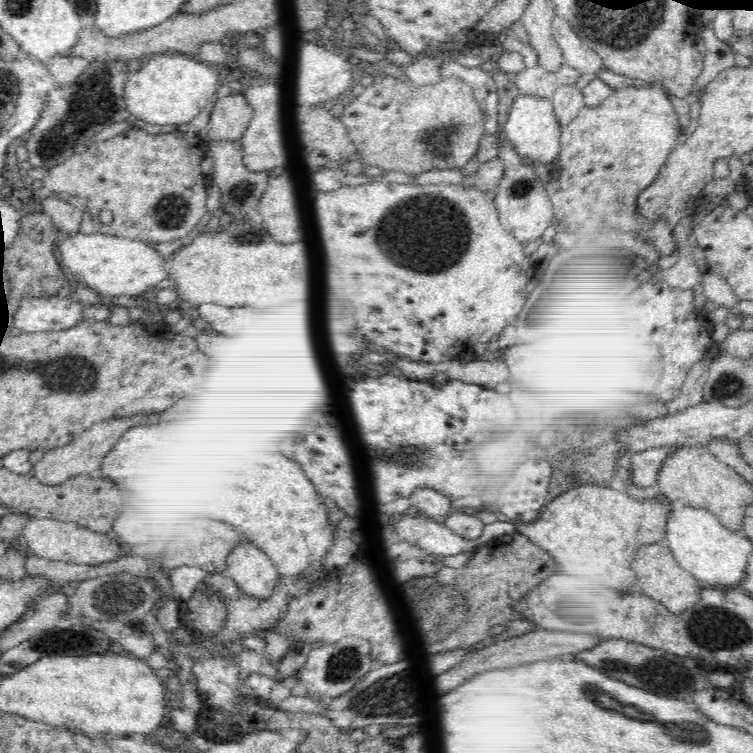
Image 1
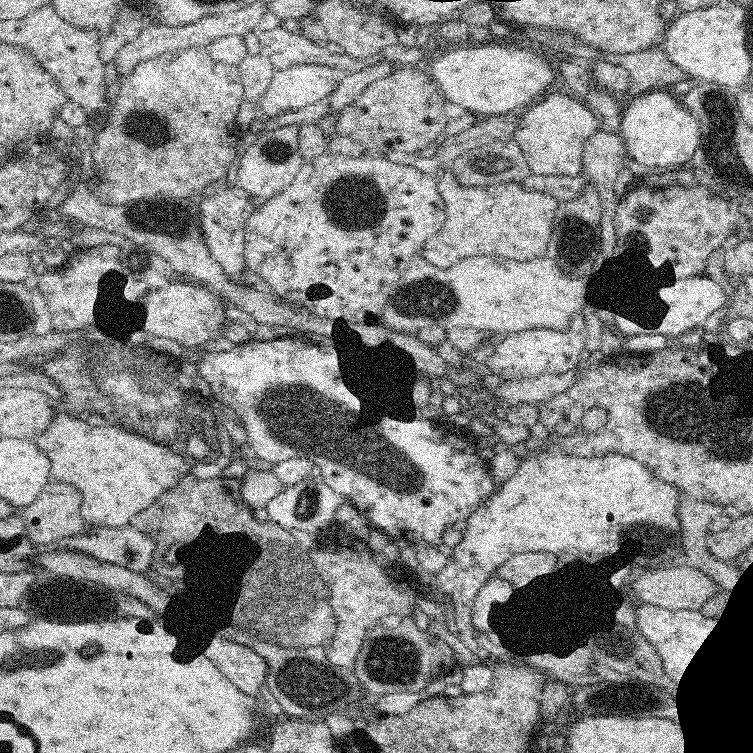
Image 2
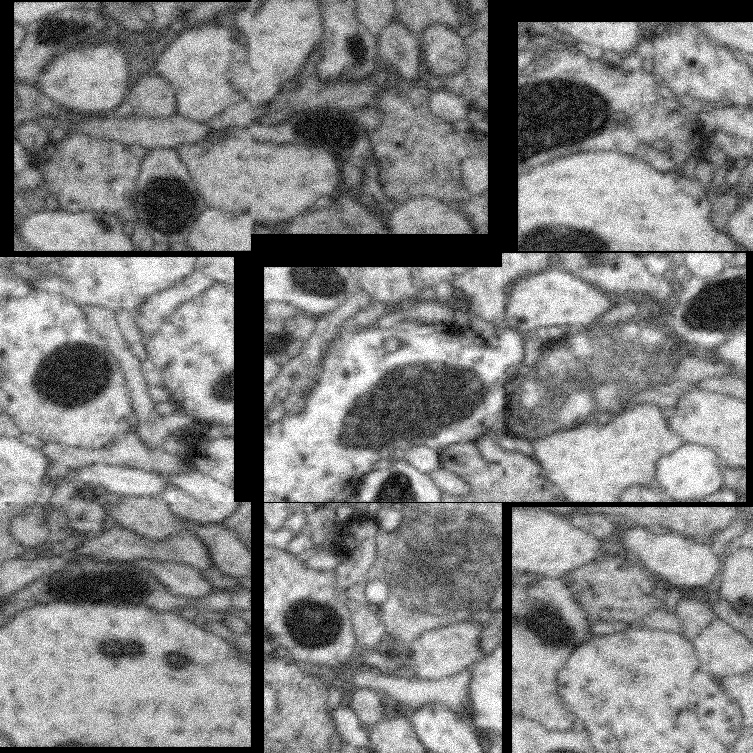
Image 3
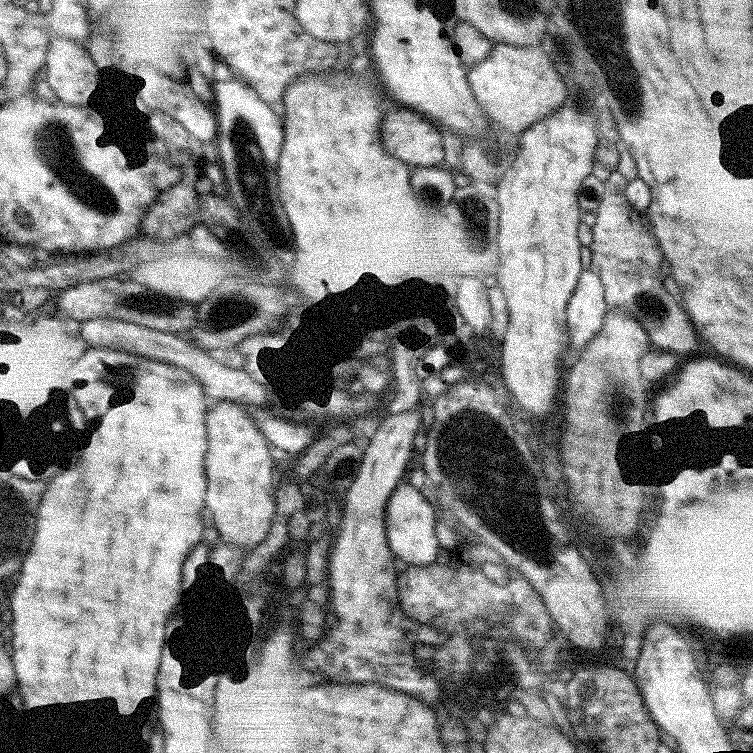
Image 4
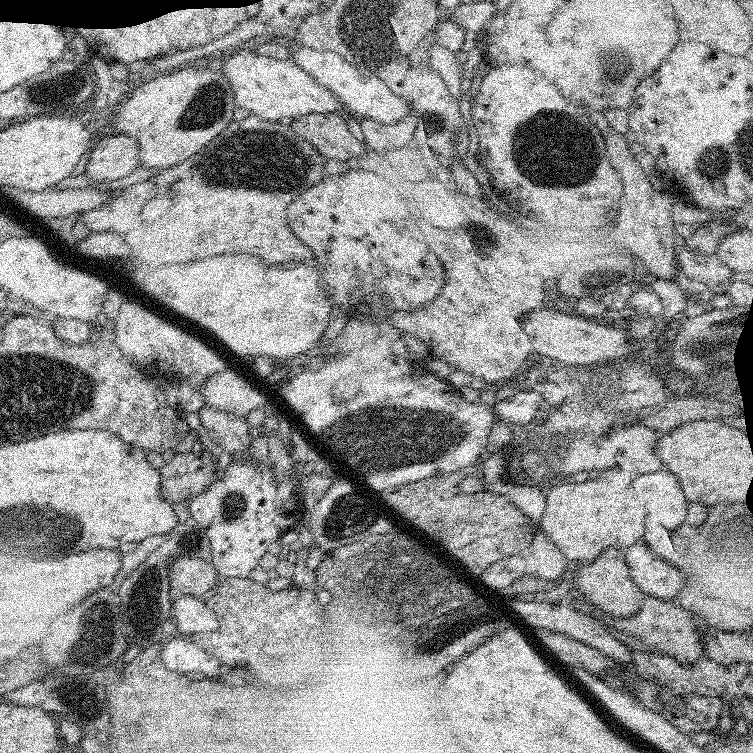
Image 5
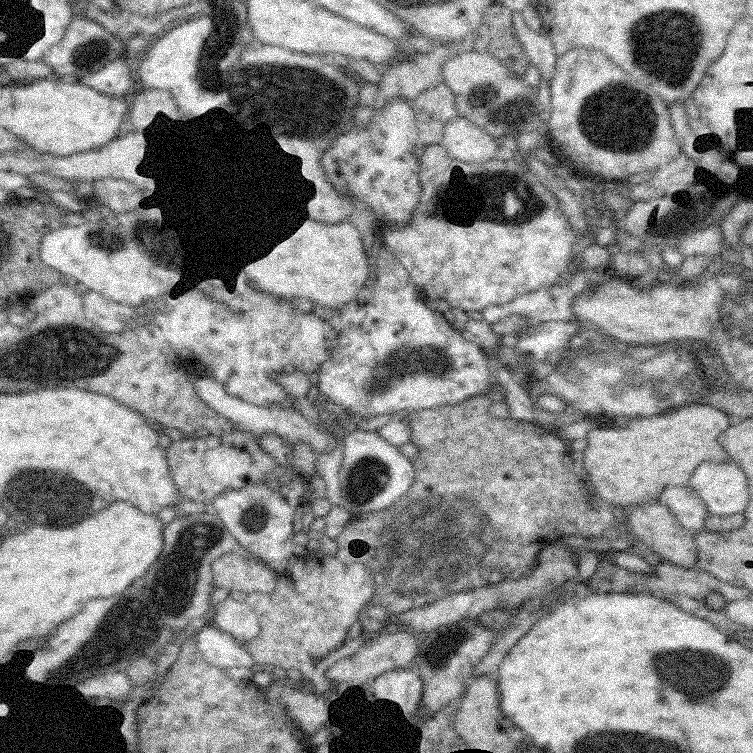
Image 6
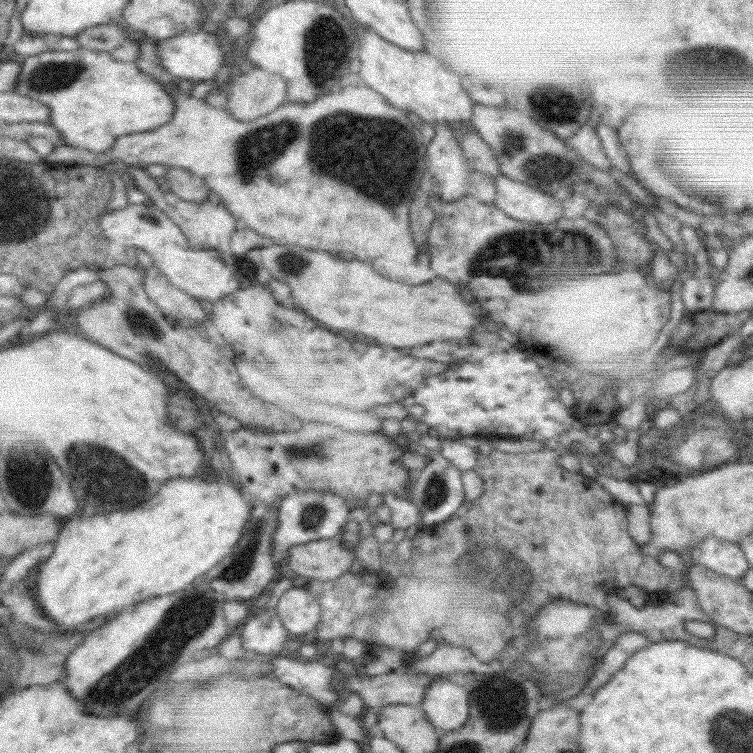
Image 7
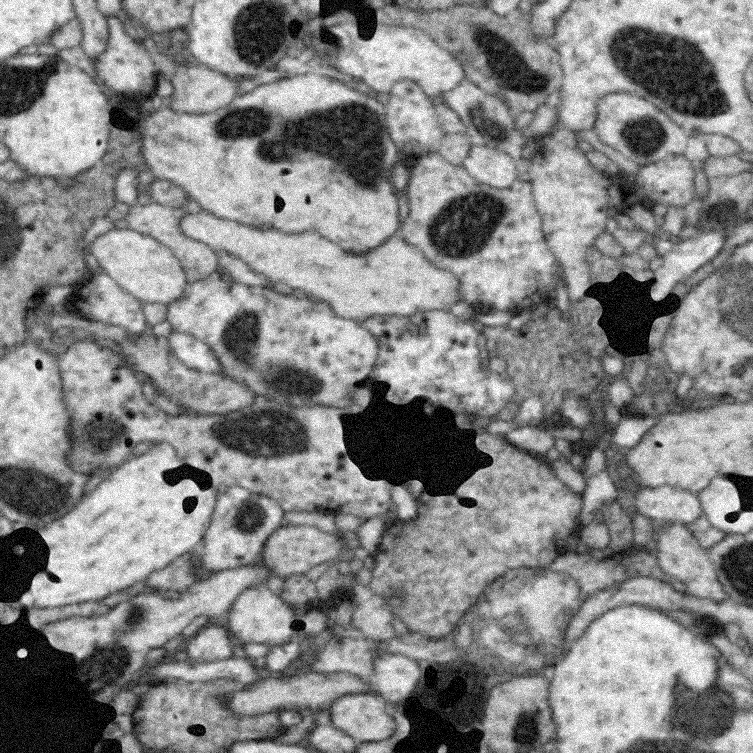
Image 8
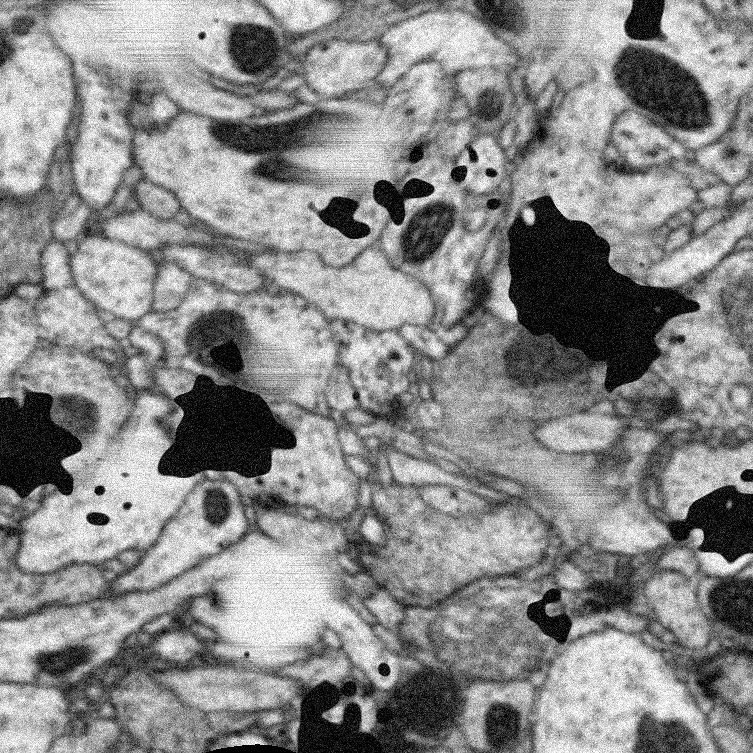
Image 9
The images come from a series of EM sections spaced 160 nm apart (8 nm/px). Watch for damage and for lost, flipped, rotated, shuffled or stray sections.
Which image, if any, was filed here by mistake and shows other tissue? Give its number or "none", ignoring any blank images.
4

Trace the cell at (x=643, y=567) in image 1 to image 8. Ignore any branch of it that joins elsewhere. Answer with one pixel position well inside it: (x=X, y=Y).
(x=680, y=557)

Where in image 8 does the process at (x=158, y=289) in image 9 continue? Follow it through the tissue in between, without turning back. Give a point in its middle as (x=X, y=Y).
(x=163, y=223)

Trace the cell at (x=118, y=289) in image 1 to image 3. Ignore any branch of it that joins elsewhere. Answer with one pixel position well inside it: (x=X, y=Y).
(x=92, y=244)

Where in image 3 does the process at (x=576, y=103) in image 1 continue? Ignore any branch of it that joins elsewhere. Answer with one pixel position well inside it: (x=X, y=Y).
(x=741, y=580)

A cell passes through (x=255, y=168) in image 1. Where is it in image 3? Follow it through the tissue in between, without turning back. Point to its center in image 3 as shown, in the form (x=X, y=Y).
(x=208, y=70)

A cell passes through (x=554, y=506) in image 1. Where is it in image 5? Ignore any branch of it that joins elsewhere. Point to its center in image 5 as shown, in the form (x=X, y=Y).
(x=584, y=518)

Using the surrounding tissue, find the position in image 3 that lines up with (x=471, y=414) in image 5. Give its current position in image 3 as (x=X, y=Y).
(x=499, y=371)

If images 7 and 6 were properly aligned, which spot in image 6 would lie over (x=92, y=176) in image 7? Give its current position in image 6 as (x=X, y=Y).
(x=53, y=206)

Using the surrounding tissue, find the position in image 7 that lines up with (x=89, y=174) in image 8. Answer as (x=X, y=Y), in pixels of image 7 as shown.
(x=128, y=166)

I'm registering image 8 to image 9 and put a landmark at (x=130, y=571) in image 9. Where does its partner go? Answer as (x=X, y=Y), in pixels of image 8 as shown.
(x=153, y=593)

